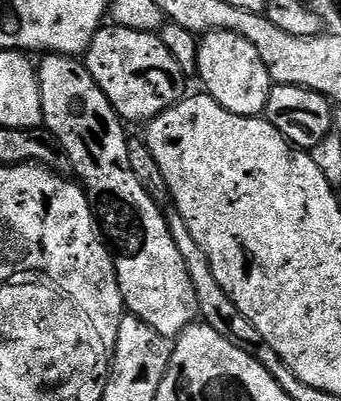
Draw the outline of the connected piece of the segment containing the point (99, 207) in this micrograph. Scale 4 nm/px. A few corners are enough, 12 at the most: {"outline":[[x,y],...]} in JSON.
{"outline":[[81,58],[36,67],[42,121],[94,209],[122,306],[199,318],[124,120]]}

